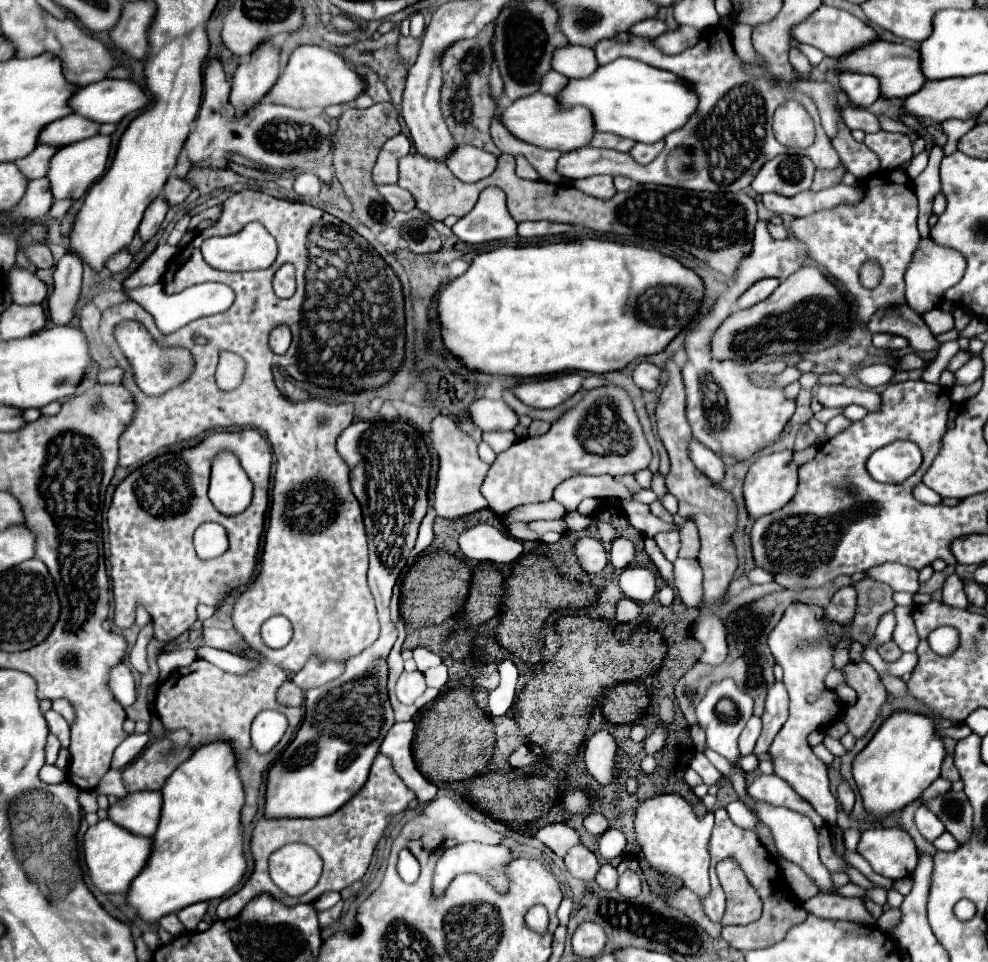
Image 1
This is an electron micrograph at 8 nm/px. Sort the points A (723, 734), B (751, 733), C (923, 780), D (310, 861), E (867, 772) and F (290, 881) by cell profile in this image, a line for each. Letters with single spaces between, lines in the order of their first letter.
A
B
C E
D F

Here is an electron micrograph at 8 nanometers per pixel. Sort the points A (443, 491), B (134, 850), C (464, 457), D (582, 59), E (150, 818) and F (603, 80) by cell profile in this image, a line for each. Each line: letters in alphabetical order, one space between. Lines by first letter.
A C
B
D
E
F

